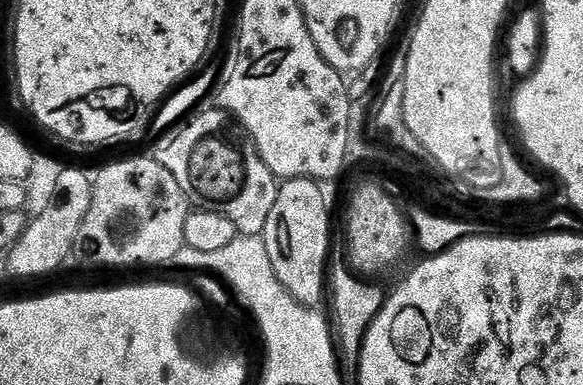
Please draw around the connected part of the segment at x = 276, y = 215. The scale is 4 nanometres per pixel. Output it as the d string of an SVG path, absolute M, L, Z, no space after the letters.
M285 180L280 183L277 202L273 202L273 210L269 213L269 222L265 222L265 230L261 238L265 242L265 250L269 250L269 262L273 262L273 270L289 290L289 294L302 304L318 305L318 300L325 296L325 269L329 264L327 251L331 248L331 216L327 213L327 200L323 197L318 180Z

